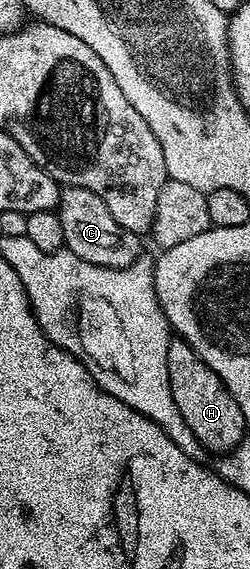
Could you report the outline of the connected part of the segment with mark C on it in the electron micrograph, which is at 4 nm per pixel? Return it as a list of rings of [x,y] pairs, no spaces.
[[[64,186],[59,193],[57,210],[61,226],[65,228],[66,250],[72,251],[77,257],[102,267],[130,267],[140,254],[140,236],[124,231],[113,213],[109,213],[109,205],[105,205],[97,193],[89,193],[89,189],[80,187]]]

